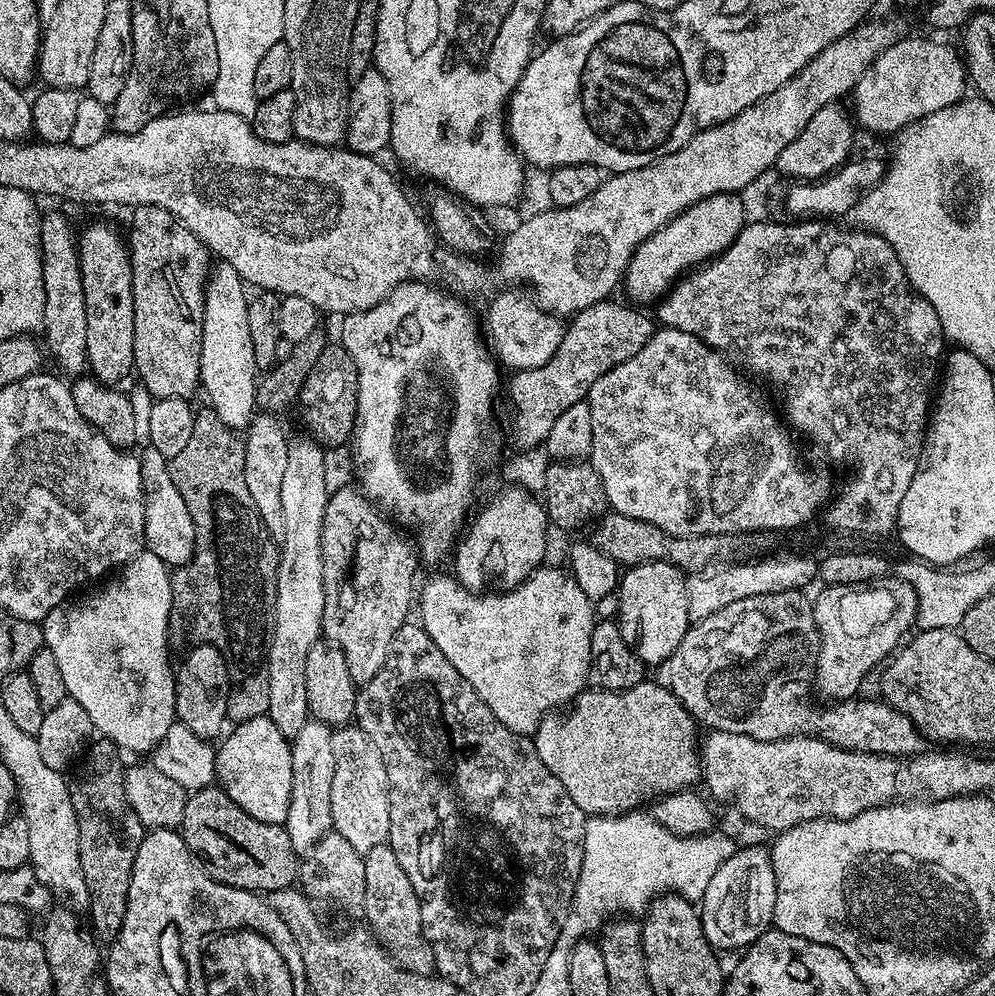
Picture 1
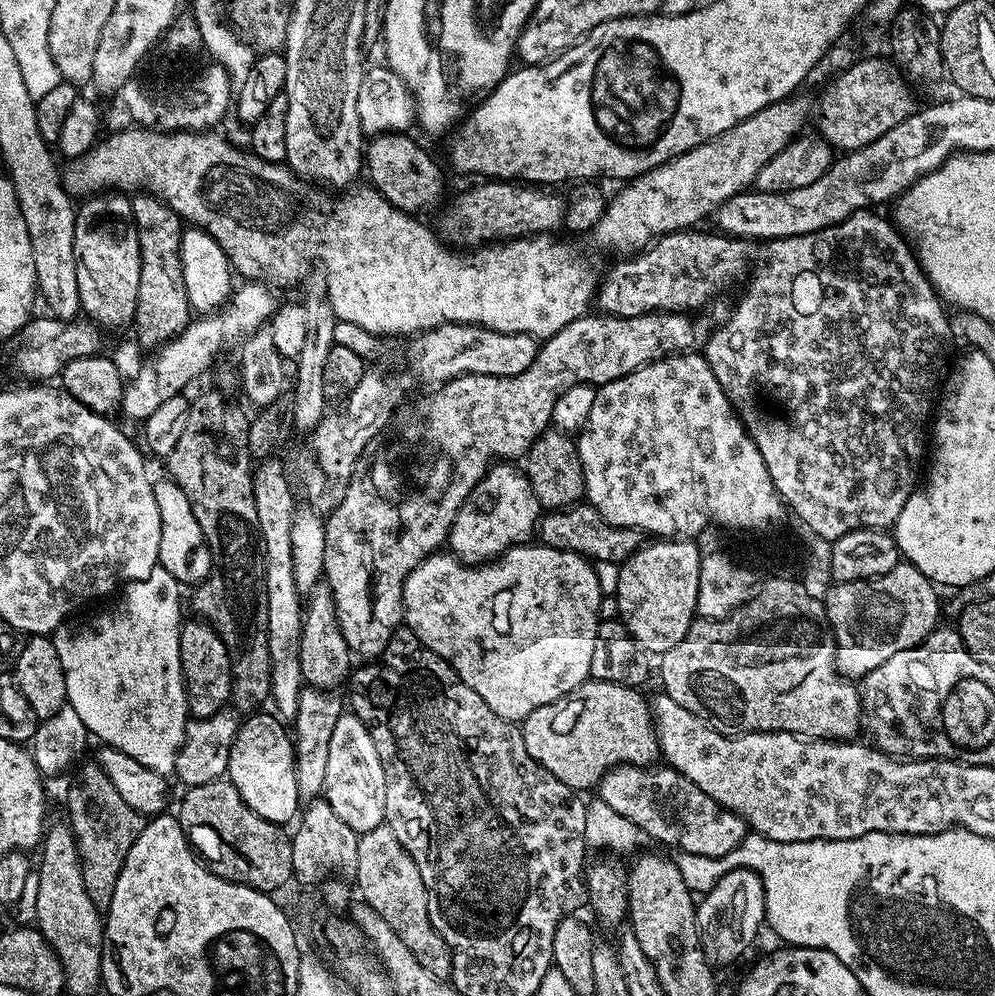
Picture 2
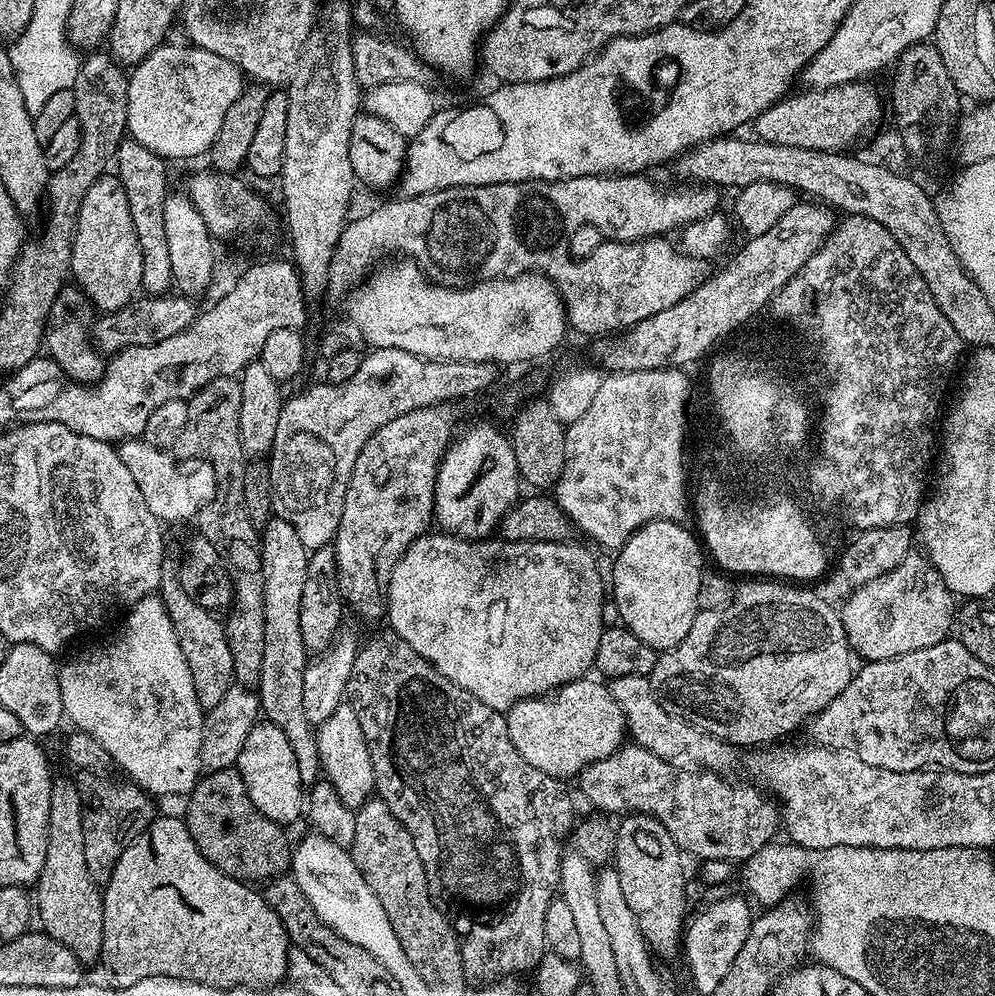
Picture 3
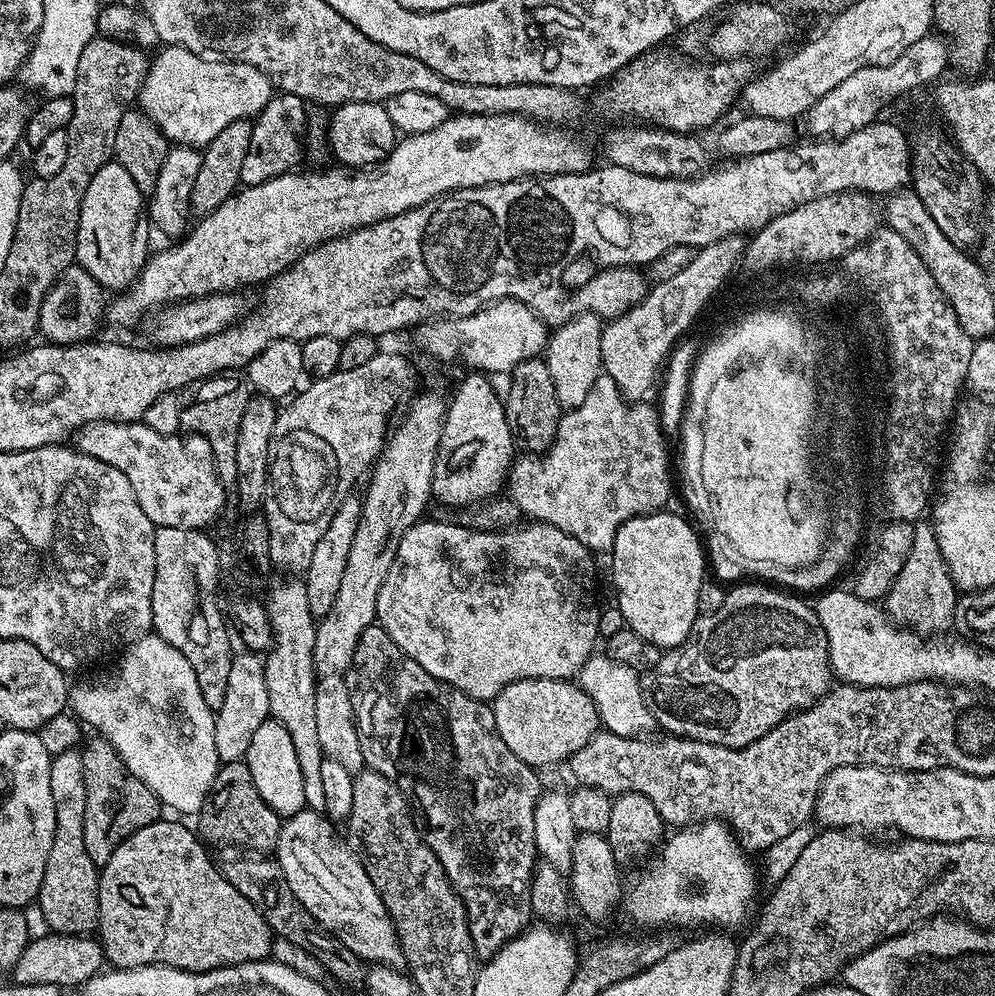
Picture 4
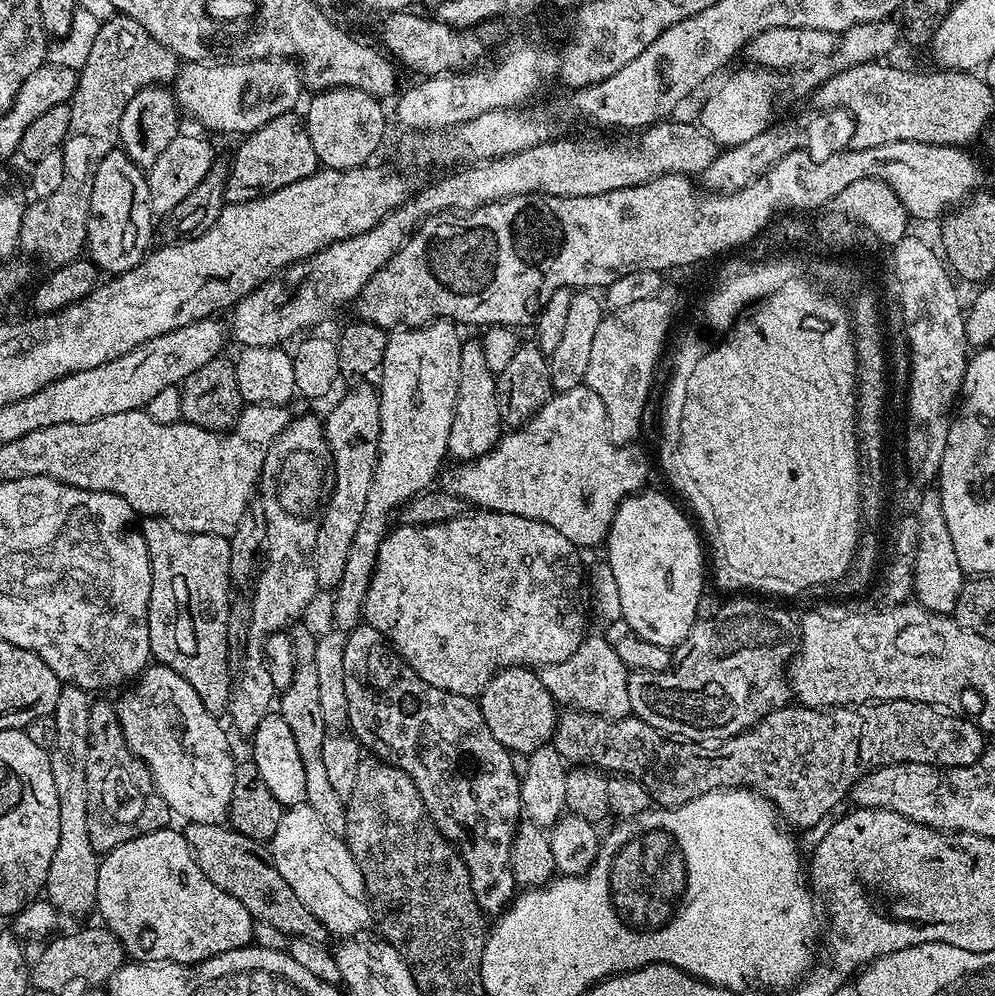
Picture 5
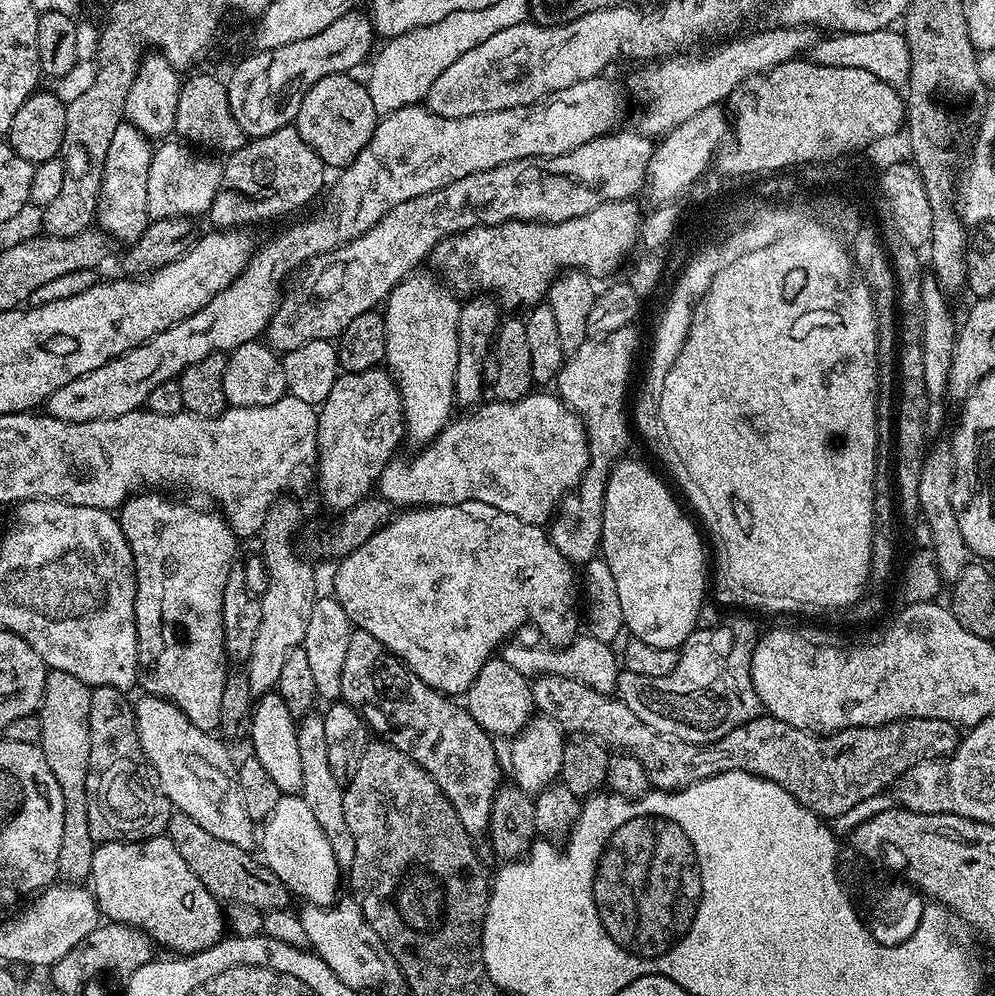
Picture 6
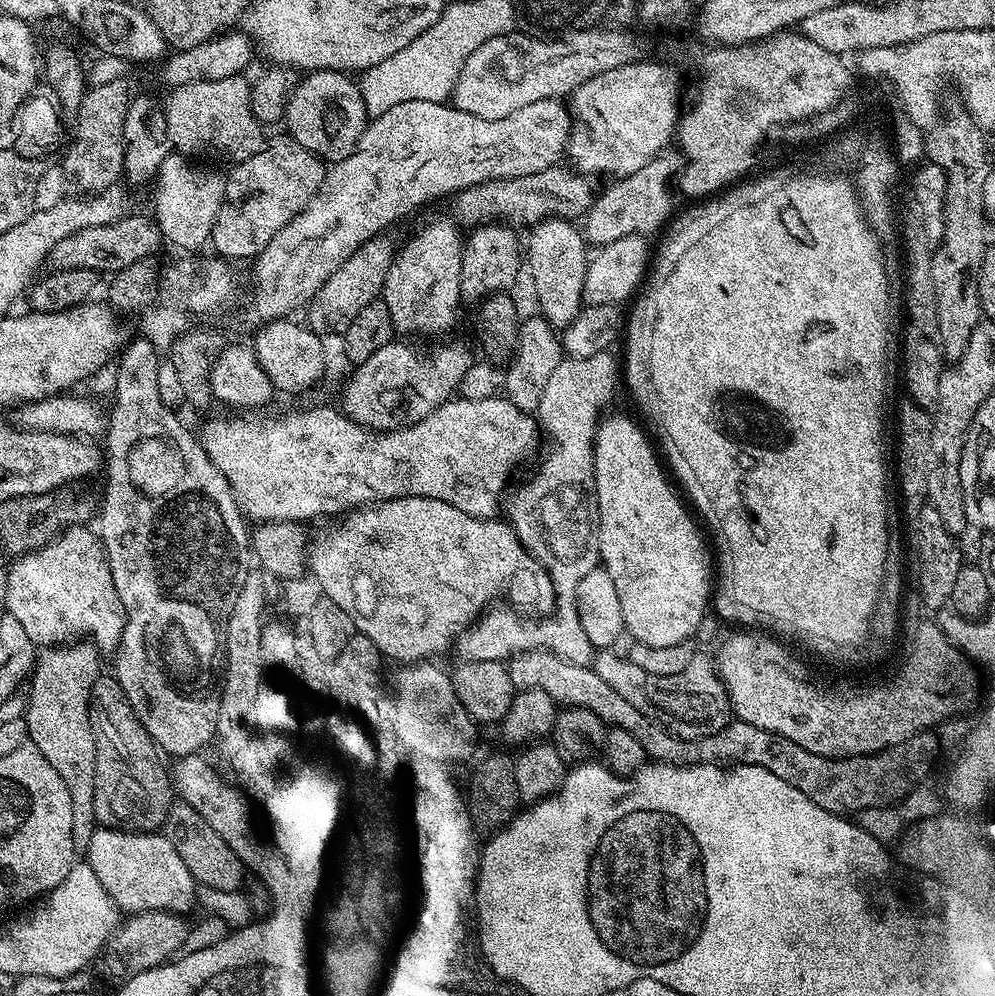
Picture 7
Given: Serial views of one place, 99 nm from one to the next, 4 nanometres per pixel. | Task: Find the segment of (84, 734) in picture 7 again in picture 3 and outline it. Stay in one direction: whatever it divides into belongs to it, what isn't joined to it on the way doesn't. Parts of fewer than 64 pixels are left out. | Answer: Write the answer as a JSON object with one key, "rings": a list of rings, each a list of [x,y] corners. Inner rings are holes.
{"rings":[[[57,775],[53,779],[50,786],[50,826],[48,827],[48,837],[46,838],[46,862],[42,862],[42,874],[36,880],[34,885],[34,908],[38,913],[38,924],[43,931],[47,932],[50,938],[54,938],[58,942],[62,942],[62,946],[66,946],[66,950],[70,950],[79,958],[80,963],[85,966],[95,965],[100,958],[102,950],[102,922],[104,921],[104,897],[101,889],[94,882],[94,878],[90,878],[90,870],[86,870],[86,838],[82,830],[82,800],[78,798],[78,786],[75,779]]]}

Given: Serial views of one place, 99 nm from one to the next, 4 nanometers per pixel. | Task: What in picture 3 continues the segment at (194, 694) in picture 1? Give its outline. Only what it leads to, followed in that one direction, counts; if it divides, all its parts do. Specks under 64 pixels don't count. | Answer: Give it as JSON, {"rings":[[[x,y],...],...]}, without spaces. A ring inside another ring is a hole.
{"rings":[[[169,574],[161,575],[158,595],[160,599],[164,601],[166,610],[170,614],[170,622],[174,622],[174,634],[178,634],[178,642],[182,646],[182,654],[186,654],[186,662],[190,666],[190,678],[194,678],[194,694],[198,694],[200,707],[207,710],[218,706],[218,702],[222,702],[226,690],[233,687],[234,684],[228,633],[225,625],[221,623],[221,621],[219,624],[219,622],[212,617],[215,615],[213,615],[209,609],[203,608],[198,602],[194,602],[194,598],[190,598],[190,594],[186,594],[186,590],[182,590],[179,575],[168,575]]]}

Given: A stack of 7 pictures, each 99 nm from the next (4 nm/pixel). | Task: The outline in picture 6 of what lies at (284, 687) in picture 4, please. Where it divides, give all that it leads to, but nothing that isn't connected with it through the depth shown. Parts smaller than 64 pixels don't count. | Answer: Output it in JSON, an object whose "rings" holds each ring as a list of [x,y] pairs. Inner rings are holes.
{"rings":[[[309,714],[303,717],[299,721],[296,733],[298,734],[298,755],[302,762],[302,797],[310,806],[314,818],[318,820],[318,826],[322,828],[326,840],[330,842],[334,858],[337,859],[341,869],[351,869],[354,862],[354,834],[350,834],[350,826],[346,826],[346,810],[342,810],[343,787],[330,770],[323,715]]]}

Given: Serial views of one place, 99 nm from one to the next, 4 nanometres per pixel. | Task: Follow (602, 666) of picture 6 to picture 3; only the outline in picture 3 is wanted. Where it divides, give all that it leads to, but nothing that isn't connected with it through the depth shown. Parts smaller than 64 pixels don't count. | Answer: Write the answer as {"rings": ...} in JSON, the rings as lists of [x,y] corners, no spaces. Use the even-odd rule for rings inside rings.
{"rings":[[[649,677],[618,678],[611,681],[610,687],[614,702],[618,702],[624,715],[627,735],[640,747],[650,750],[650,754],[658,754],[658,758],[677,766],[691,766],[696,770],[721,774],[728,774],[735,766],[737,749],[716,736],[706,734],[701,728],[695,728],[684,717],[669,710],[664,701],[652,691]]]}

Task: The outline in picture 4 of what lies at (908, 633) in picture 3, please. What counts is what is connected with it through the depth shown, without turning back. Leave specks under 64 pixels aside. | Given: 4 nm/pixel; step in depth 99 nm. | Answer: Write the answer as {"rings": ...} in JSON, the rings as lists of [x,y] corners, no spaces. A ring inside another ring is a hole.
{"rings":[[[917,523],[914,527],[914,546],[910,546],[910,558],[906,558],[906,566],[902,566],[898,578],[894,578],[894,586],[890,586],[888,595],[884,597],[883,611],[891,623],[921,637],[932,638],[953,627],[957,599],[958,589],[950,578],[942,550],[938,550],[938,538],[931,523]]]}

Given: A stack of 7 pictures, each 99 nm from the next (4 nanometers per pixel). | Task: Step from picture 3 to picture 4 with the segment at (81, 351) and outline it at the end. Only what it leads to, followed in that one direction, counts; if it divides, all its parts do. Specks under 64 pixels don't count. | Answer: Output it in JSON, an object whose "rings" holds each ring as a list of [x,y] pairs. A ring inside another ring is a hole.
{"rings":[[[80,264],[70,265],[66,270],[62,270],[58,282],[54,282],[54,286],[48,291],[46,298],[42,298],[39,335],[49,344],[59,344],[61,346],[83,344],[91,341],[95,337],[92,335],[99,330],[100,320],[102,324],[102,317],[106,312],[106,299],[104,300],[104,296],[106,297],[106,289],[98,282],[94,282],[94,278],[90,274],[86,274],[86,270],[82,270]]]}

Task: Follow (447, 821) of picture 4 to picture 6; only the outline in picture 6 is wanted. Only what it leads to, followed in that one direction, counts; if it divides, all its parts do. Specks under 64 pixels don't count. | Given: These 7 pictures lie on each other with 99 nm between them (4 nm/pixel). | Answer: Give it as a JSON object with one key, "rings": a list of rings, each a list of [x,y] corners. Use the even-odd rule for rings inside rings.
{"rings":[[[359,630],[353,631],[350,638],[350,647],[346,649],[346,663],[342,666],[342,690],[340,691],[343,703],[352,705],[366,721],[369,729],[376,732],[385,744],[392,744],[402,754],[406,754],[414,762],[418,762],[438,782],[442,794],[454,806],[458,818],[462,818],[464,825],[473,834],[483,833],[488,826],[490,810],[494,802],[494,794],[500,789],[500,760],[496,757],[496,748],[493,737],[485,728],[478,726],[463,703],[449,698],[442,692],[422,682],[418,674],[408,669],[407,664],[393,656],[388,649],[374,638],[374,634],[366,634]]]}

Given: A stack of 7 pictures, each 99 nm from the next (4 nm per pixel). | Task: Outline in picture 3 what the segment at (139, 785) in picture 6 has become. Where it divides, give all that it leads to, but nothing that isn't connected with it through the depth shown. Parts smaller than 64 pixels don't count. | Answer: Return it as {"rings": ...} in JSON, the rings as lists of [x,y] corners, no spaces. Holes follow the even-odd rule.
{"rings":[[[81,771],[75,777],[78,786],[78,798],[82,800],[82,830],[86,838],[86,870],[90,870],[90,878],[98,886],[103,886],[110,882],[110,874],[114,874],[114,866],[118,866],[118,858],[130,846],[138,834],[142,834],[150,826],[150,822],[156,819],[158,809],[155,808],[153,797],[137,784],[129,782],[127,779],[111,780],[111,775],[98,772]]]}

